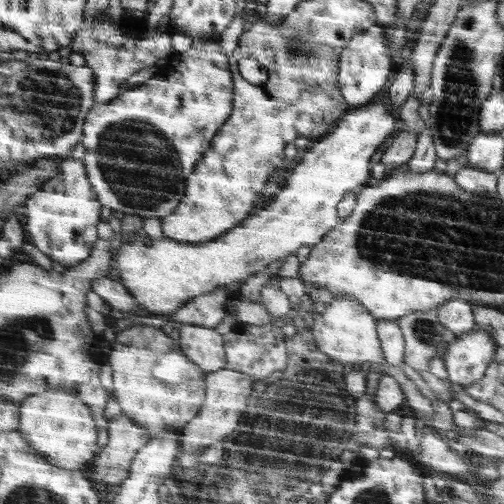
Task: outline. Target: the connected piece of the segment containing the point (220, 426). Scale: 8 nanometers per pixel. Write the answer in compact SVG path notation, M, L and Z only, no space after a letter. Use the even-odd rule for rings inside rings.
M226 369L207 375L207 399L198 413L196 419L184 428L182 435L182 452L196 454L204 452L206 448L226 440L232 432L236 431L238 424L241 424L240 416L249 409L249 396L253 388L253 379L243 372Z

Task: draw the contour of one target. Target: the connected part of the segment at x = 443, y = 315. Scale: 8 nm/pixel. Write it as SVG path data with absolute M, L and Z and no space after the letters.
M452 299L436 308L437 317L452 336L466 334L476 326L473 307L469 301Z

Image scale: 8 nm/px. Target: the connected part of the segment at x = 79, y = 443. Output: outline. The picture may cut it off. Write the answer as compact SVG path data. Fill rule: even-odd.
M52 389L32 395L21 404L21 427L31 447L46 455L54 466L68 470L87 470L98 457L100 428L90 405L76 393L66 389Z

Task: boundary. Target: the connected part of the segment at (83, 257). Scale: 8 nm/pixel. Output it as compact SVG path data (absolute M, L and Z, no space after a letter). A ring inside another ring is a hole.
M65 158L60 174L33 194L26 206L28 236L50 259L59 261L68 270L87 261L93 255L100 240L98 224L102 222L103 202L90 180L84 159Z

